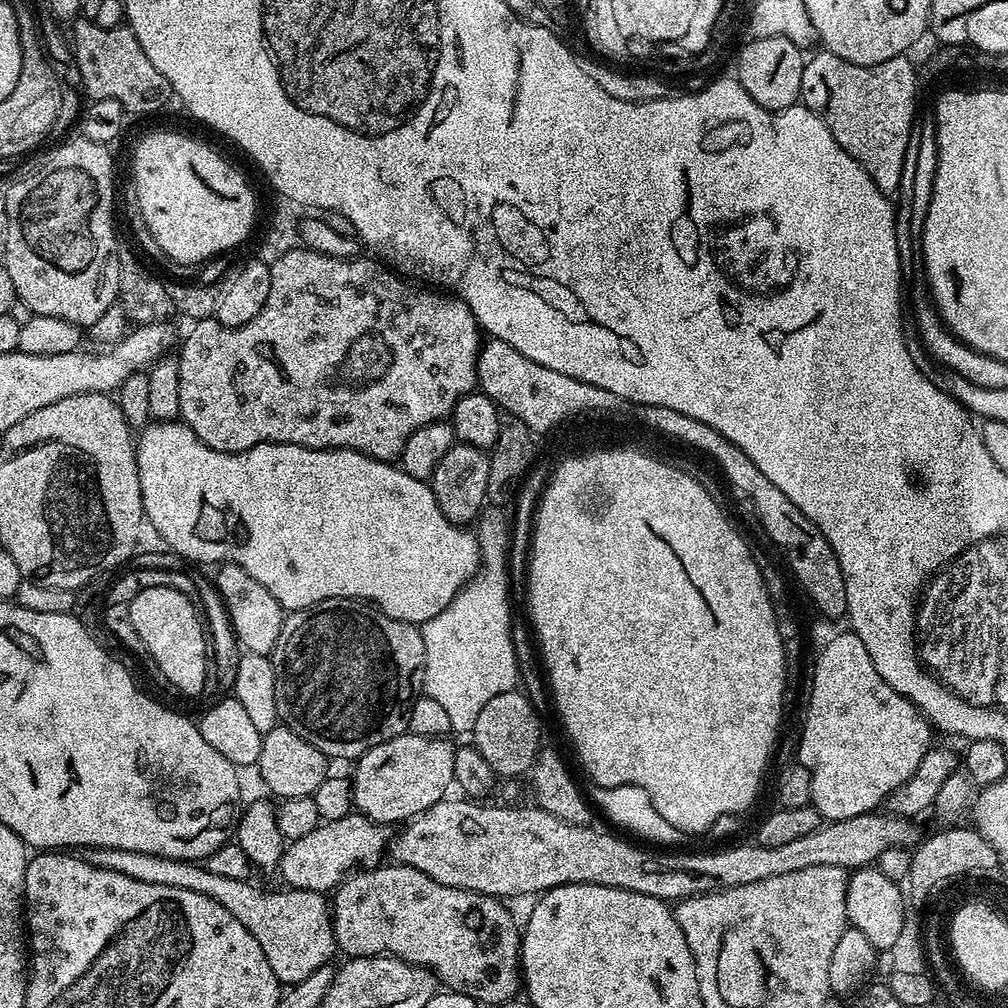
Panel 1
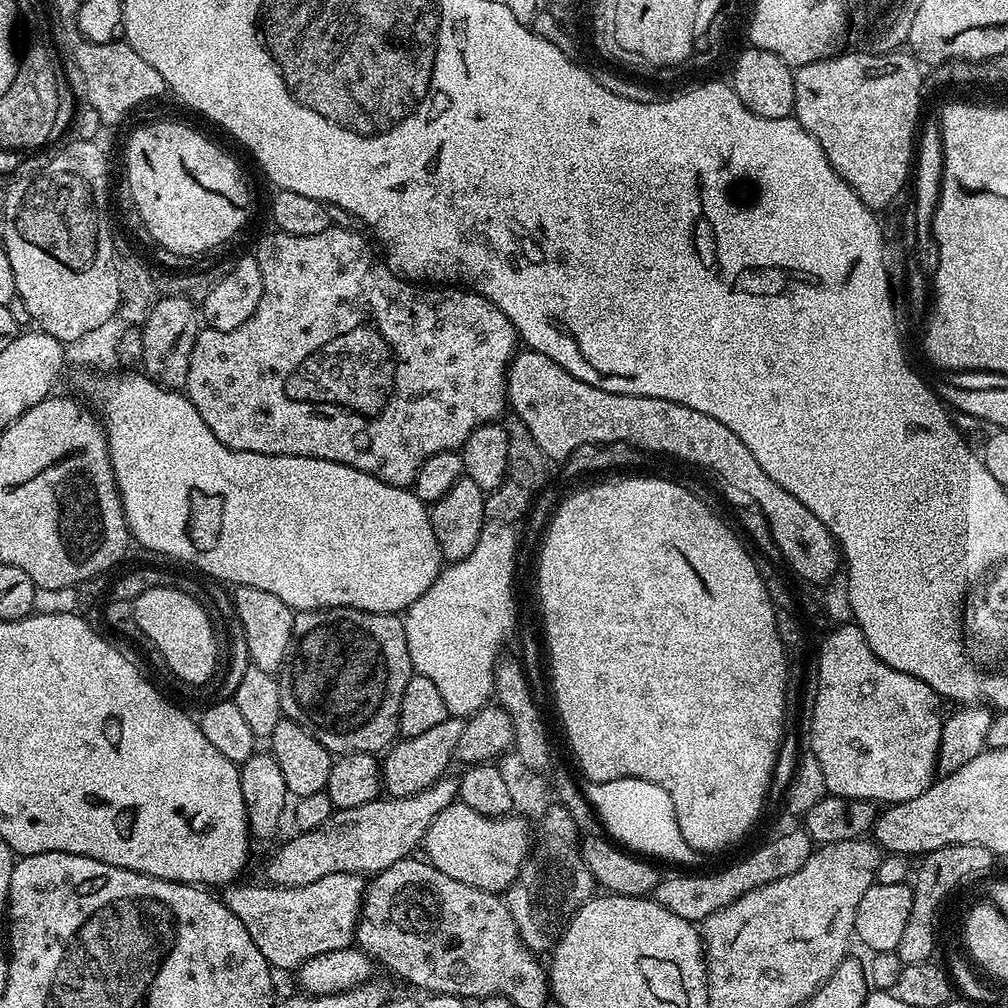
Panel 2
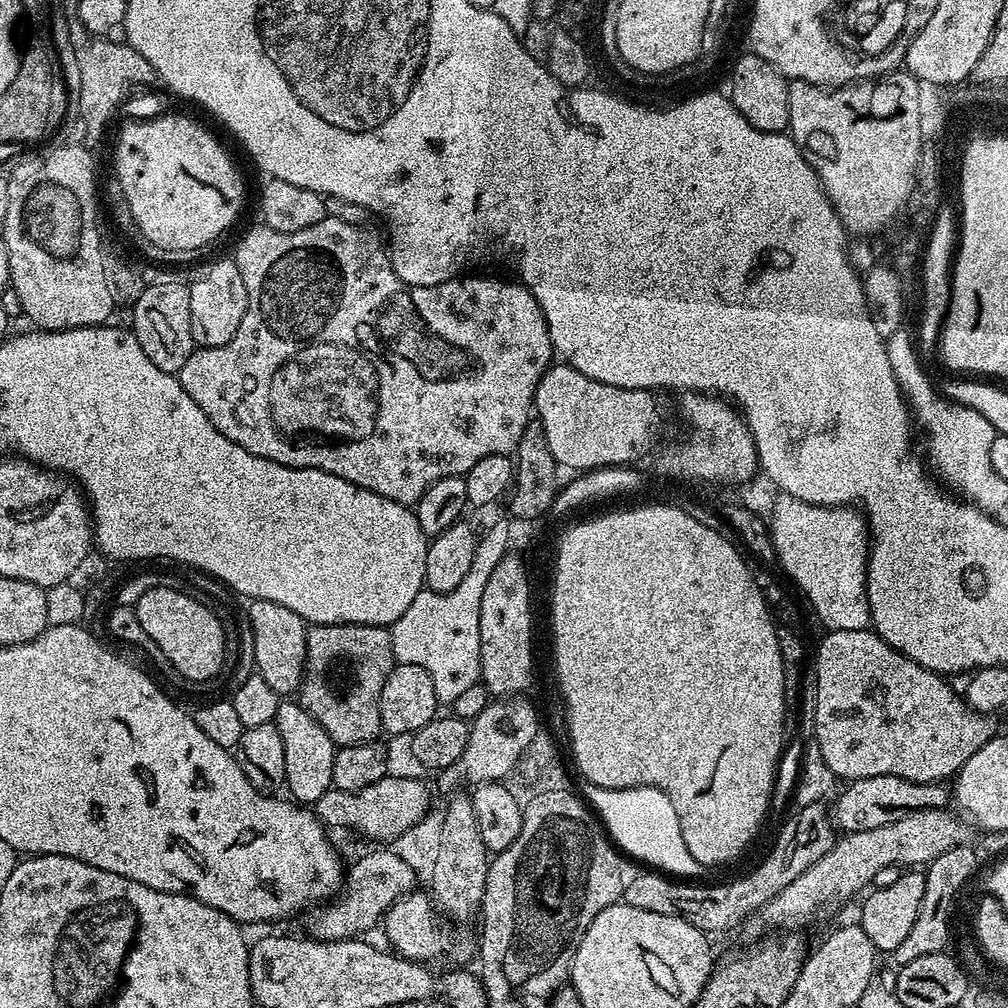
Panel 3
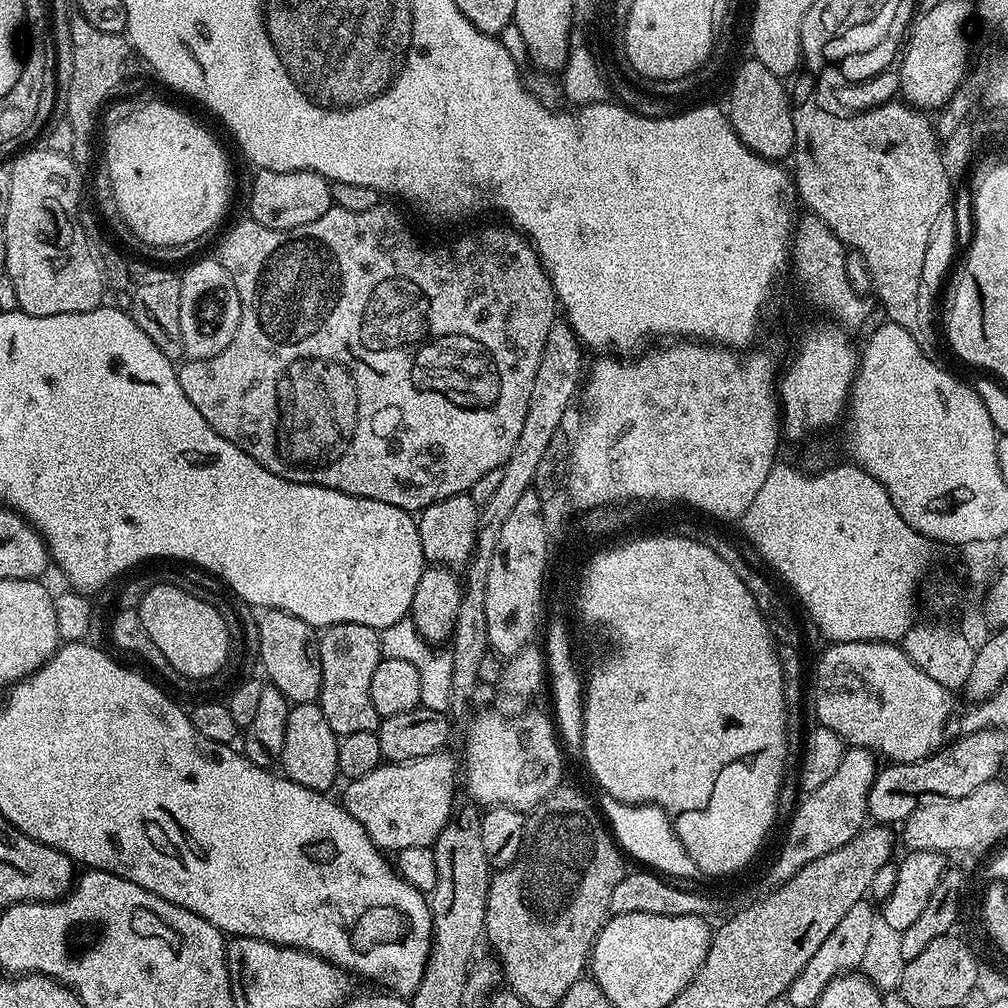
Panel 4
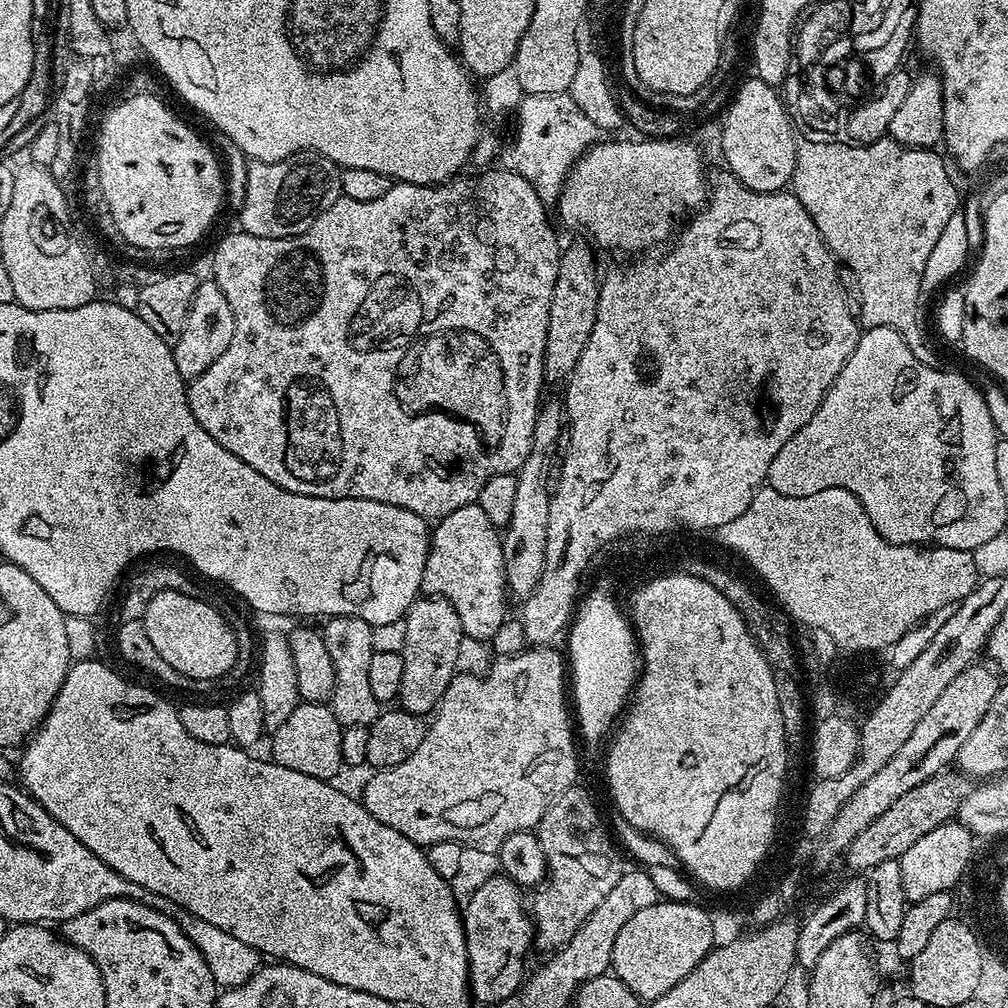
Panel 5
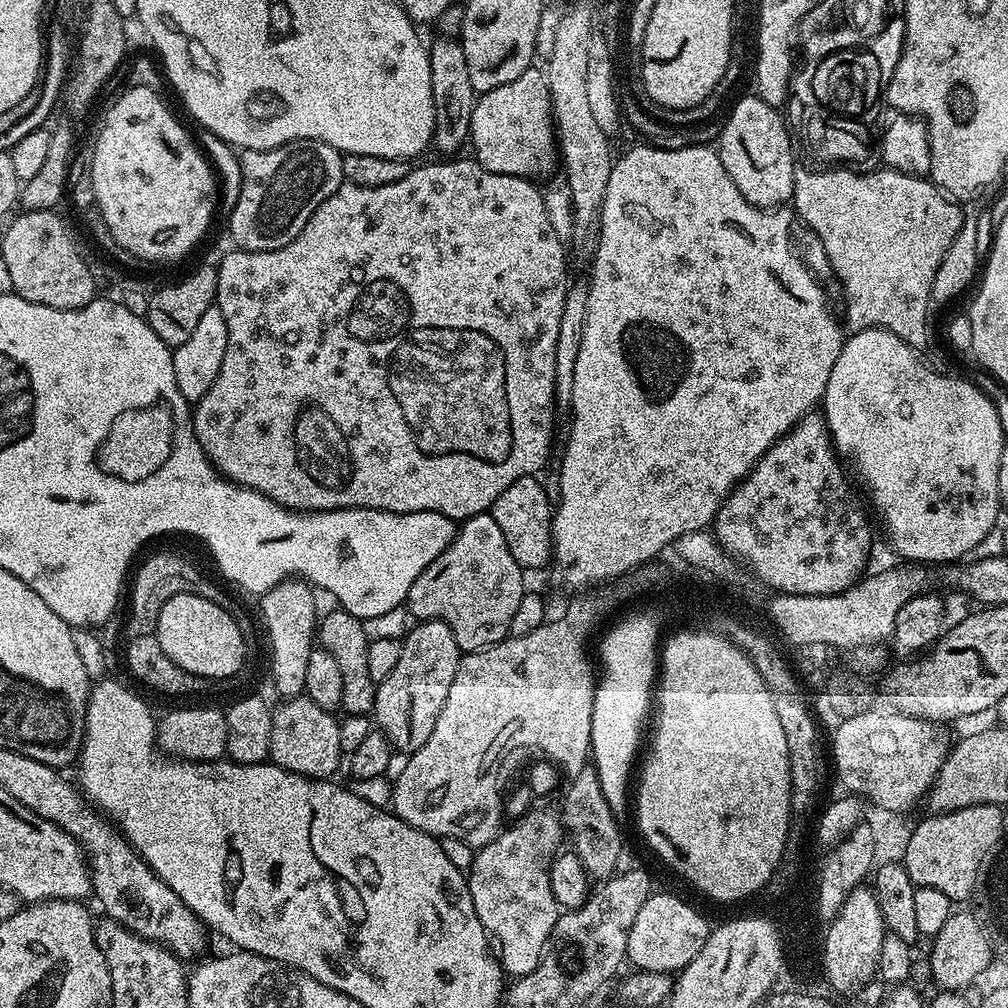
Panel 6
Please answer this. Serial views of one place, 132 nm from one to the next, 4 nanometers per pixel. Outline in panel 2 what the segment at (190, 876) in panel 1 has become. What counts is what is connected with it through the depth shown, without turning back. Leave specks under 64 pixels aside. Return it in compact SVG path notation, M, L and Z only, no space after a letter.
M326 874L326 878L318 878L318 882L297 888L244 883L225 887L222 899L234 918L246 926L250 938L254 938L254 946L262 950L262 958L266 958L273 969L299 970L310 958L353 947L360 908L364 905L364 876Z

